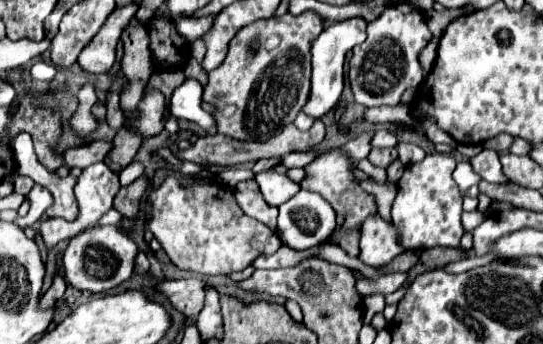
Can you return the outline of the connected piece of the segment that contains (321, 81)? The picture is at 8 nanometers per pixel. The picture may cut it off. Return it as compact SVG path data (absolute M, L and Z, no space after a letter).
M349 19L349 21L339 21L331 27L327 27L315 43L311 43L311 95L303 107L303 113L321 119L327 115L339 101L341 91L343 91L343 63L345 63L345 53L353 49L355 45L365 41L365 21L363 19Z

